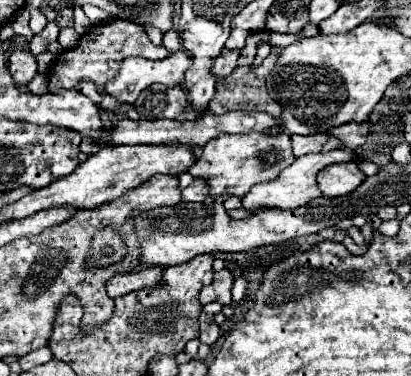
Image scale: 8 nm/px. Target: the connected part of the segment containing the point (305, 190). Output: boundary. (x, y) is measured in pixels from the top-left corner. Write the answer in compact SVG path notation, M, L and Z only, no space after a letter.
M331 150L331 152L325 152L325 154L305 154L305 156L299 156L299 158L295 158L295 162L291 166L281 170L281 174L273 182L265 182L265 184L253 186L253 190L241 200L243 208L249 210L251 214L257 212L259 208L279 208L279 210L299 208L299 206L307 204L309 198L321 196L321 192L317 188L317 180L315 180L319 170L323 170L325 166L335 164L335 162L349 162L353 158L355 158L355 154L351 150Z

